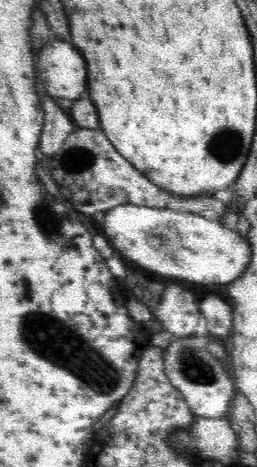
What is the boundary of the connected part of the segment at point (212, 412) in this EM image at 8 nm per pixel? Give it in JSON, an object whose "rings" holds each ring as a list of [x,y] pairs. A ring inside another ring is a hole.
{"rings":[[[197,334],[185,337],[185,339],[173,337],[173,341],[163,349],[165,374],[169,382],[182,393],[185,402],[189,404],[196,416],[225,419],[227,411],[231,409],[237,389],[221,361],[207,351],[209,342],[211,341],[207,336],[198,337]]]}

